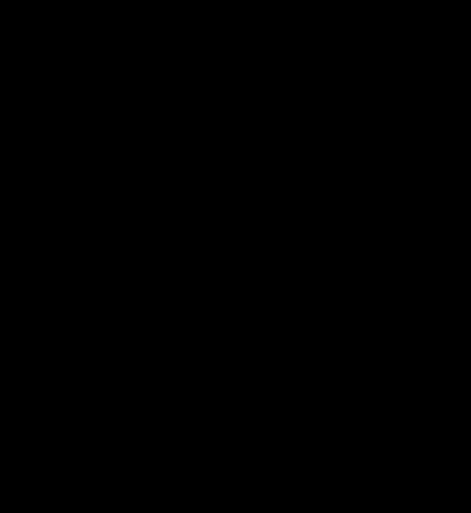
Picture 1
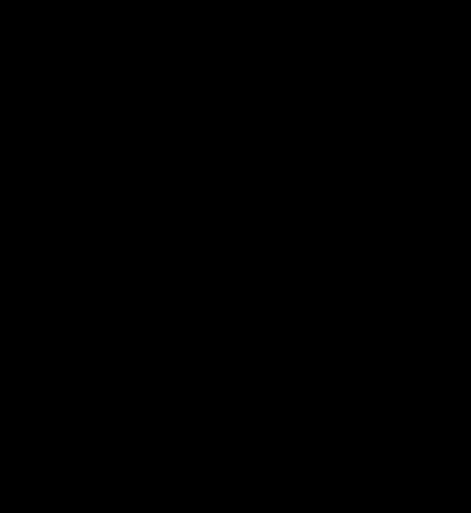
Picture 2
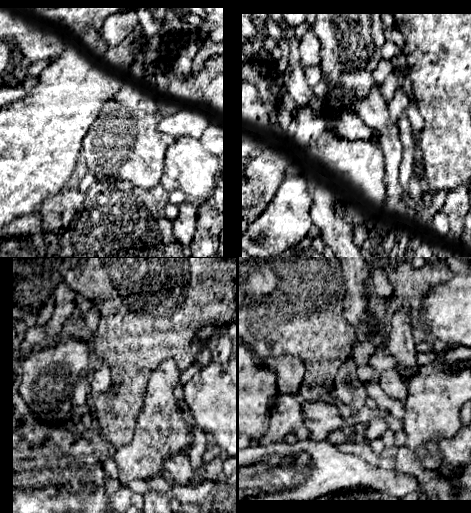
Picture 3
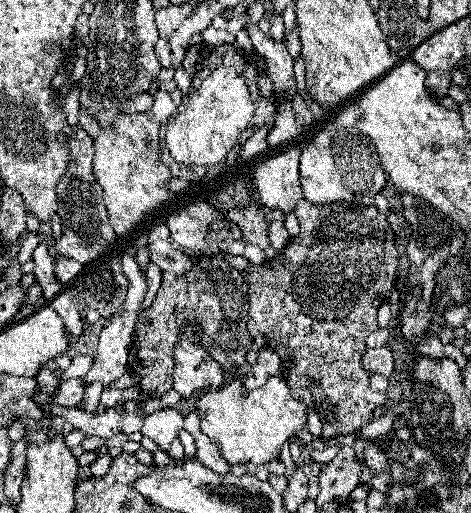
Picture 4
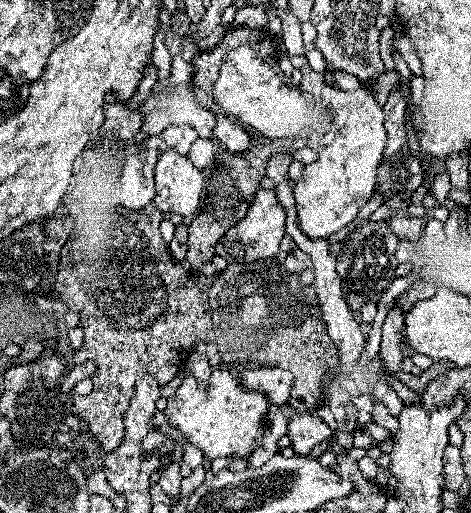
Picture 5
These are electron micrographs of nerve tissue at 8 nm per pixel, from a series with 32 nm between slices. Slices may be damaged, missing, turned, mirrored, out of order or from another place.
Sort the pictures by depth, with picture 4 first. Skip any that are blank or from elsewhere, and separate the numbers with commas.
4, 5, 3

